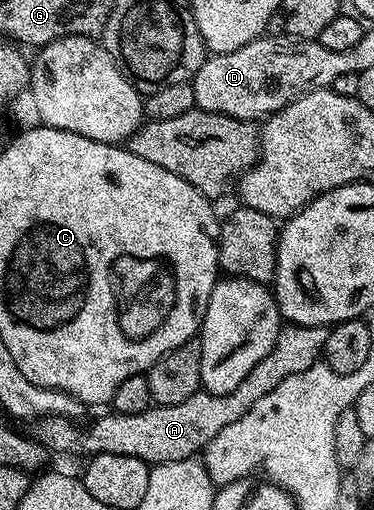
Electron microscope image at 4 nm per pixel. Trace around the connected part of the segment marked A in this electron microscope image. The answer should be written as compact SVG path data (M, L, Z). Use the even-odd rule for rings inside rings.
M283 324L278 331L278 338L268 355L248 371L248 375L232 391L227 393L208 393L199 391L188 395L184 403L151 407L140 415L124 415L107 411L98 417L87 429L78 433L77 420L69 417L40 417L29 426L29 436L34 437L51 454L74 453L79 449L85 455L111 453L112 455L132 455L151 466L160 465L164 461L179 461L185 457L201 454L206 445L228 423L236 423L240 415L244 415L272 387L284 383L288 375L300 375L300 371L308 371L308 367L319 364L323 356L330 329L325 325L291 325Z

